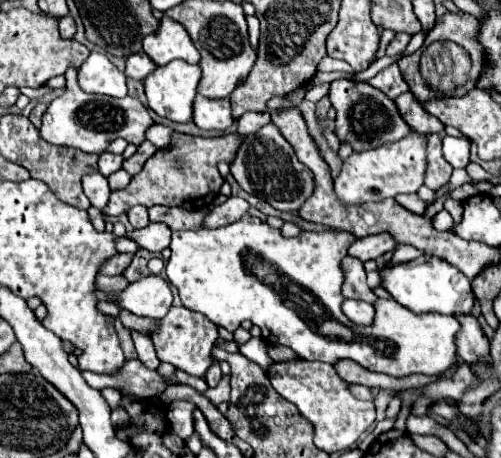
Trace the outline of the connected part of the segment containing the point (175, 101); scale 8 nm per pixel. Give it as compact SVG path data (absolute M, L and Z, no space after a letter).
M172 60L166 66L158 66L144 80L148 106L168 120L190 122L200 78L200 66L192 66L184 60Z

